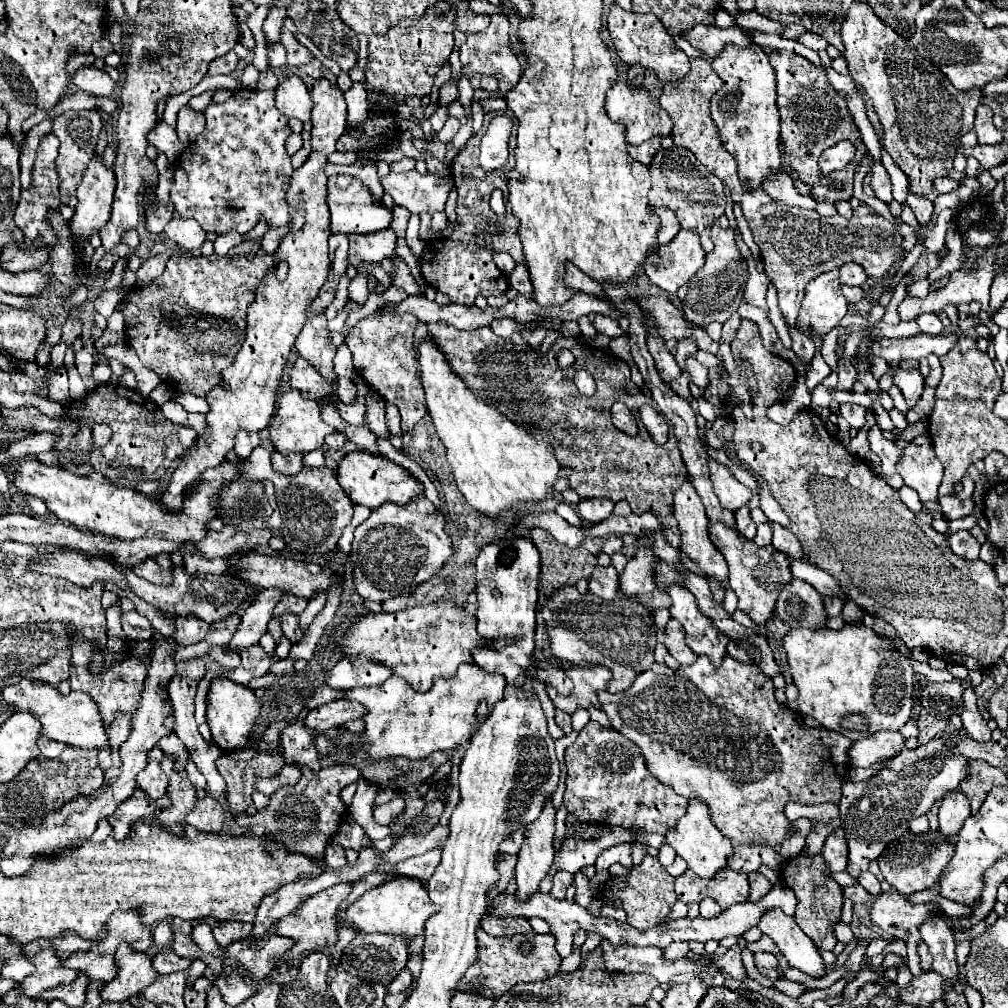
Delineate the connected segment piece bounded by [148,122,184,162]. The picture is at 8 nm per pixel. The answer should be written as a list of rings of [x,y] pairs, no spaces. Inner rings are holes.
[[[160,122],[154,130],[150,130],[148,142],[152,146],[156,146],[158,150],[162,150],[170,162],[174,162],[184,150],[184,144],[178,140],[176,130],[172,126],[168,126],[166,122]]]

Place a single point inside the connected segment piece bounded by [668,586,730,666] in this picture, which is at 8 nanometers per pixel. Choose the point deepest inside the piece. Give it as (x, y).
(702, 636)

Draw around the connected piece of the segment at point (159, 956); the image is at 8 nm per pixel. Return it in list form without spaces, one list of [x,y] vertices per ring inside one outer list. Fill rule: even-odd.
[[[162,948],[152,958],[152,966],[158,974],[170,974],[178,970],[188,970],[192,964],[190,958],[180,958],[172,948]]]

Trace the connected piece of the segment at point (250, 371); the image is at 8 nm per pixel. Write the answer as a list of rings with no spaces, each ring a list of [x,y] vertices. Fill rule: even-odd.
[[[326,78],[316,80],[312,88],[312,152],[308,160],[298,170],[294,170],[286,192],[288,206],[304,212],[306,222],[302,230],[282,238],[280,246],[274,252],[274,266],[256,290],[256,300],[248,308],[246,340],[234,362],[222,372],[222,378],[230,384],[230,390],[214,388],[210,390],[210,394],[206,394],[206,402],[210,404],[210,412],[206,414],[206,430],[202,436],[198,436],[186,458],[182,456],[178,460],[176,470],[170,476],[170,484],[160,496],[162,504],[170,506],[170,510],[178,510],[178,506],[182,506],[186,490],[190,490],[190,484],[198,482],[204,470],[220,466],[226,460],[226,454],[234,448],[234,438],[238,430],[260,432],[268,426],[270,416],[274,414],[282,370],[288,362],[288,354],[292,352],[296,336],[306,324],[306,308],[316,298],[328,278],[330,212],[326,204],[328,176],[324,174],[324,166],[328,164],[328,154],[336,150],[336,142],[344,134],[344,130],[346,102],[342,90],[330,88],[330,82]],[[282,260],[288,264],[288,276],[280,282],[274,274],[278,262]]]

